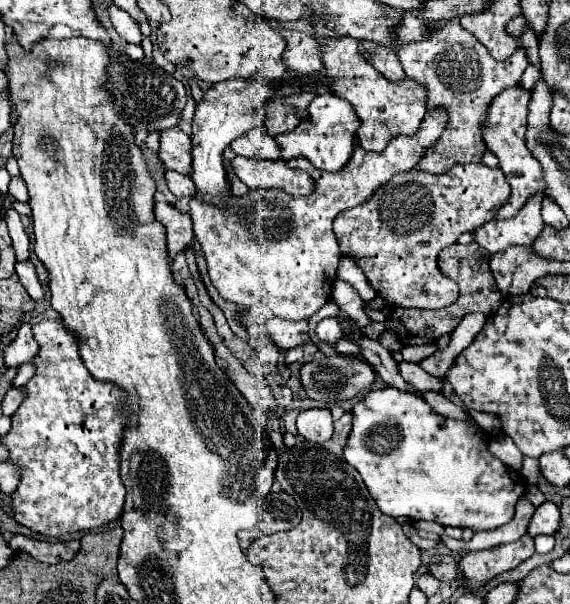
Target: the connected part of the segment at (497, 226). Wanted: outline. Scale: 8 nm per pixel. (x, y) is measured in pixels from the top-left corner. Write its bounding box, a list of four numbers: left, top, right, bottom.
[473,194,545,254]

